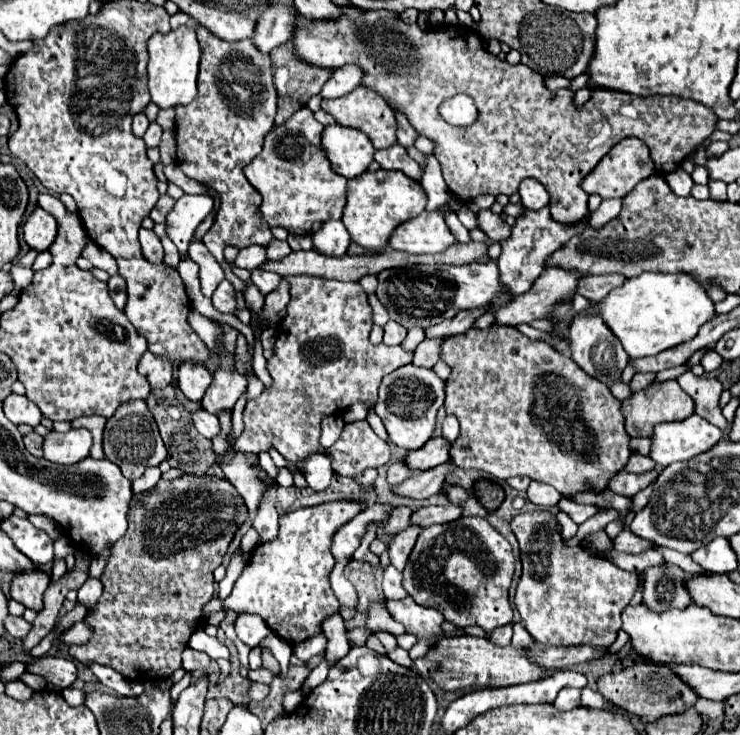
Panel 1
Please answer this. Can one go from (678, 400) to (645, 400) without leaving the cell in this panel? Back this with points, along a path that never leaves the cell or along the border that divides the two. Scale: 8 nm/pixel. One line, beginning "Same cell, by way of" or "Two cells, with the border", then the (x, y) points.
Same cell, by way of (660, 404)

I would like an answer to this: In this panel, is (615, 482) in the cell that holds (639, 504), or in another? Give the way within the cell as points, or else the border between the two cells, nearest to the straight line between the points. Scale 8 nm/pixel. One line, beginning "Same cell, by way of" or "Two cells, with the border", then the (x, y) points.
Two cells, with the border (631, 498), (655, 482)

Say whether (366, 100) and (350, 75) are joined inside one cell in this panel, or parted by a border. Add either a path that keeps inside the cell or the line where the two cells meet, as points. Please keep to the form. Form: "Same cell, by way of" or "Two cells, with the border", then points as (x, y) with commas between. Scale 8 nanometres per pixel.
Two cells, with the border (323, 100), (337, 99), (338, 97), (343, 97), (344, 95), (351, 93), (355, 88), (358, 88), (358, 85), (361, 84)

